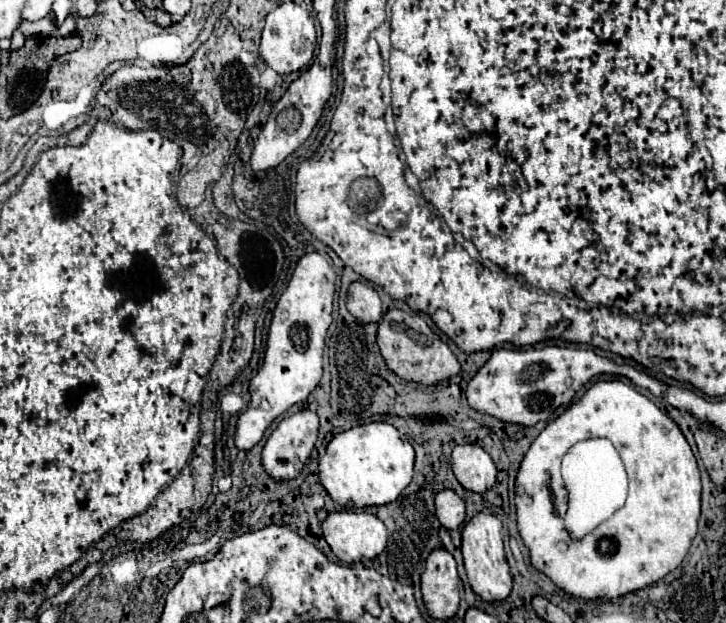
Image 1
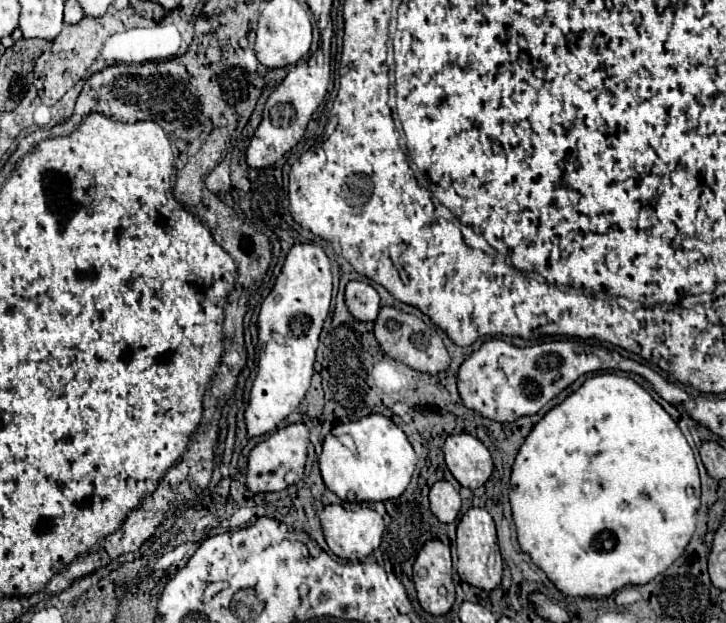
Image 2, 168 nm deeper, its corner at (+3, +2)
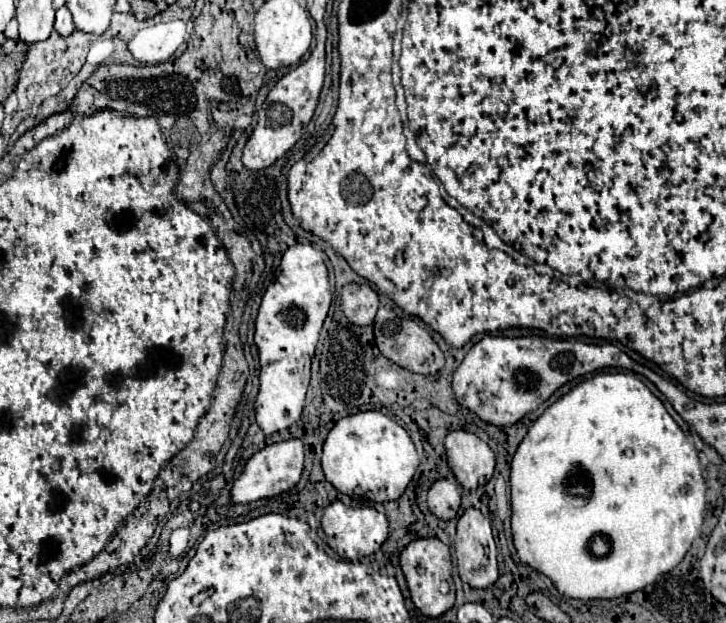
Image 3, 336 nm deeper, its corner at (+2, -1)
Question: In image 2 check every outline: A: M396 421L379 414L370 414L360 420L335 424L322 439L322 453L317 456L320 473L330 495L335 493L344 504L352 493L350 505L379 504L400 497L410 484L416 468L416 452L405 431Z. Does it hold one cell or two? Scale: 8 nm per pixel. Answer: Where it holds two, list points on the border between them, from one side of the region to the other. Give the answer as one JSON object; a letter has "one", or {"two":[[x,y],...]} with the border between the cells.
{"A":"one"}

